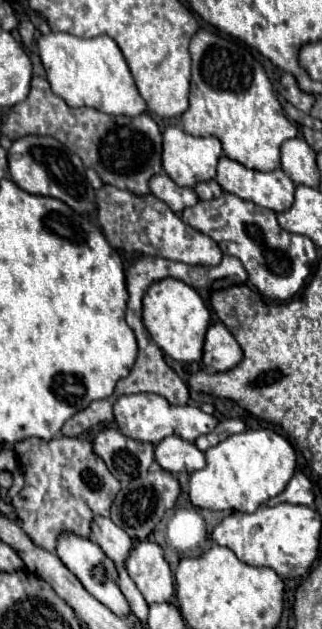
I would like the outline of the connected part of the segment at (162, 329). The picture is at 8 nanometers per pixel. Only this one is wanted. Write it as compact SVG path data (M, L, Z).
M162 279L152 283L144 295L144 325L156 345L172 359L182 363L200 361L204 335L210 325L210 311L194 287L180 279Z

